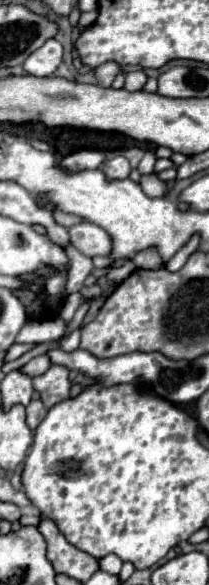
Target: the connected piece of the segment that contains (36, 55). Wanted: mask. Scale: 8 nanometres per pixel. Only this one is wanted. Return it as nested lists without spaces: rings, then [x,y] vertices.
[[[51,38],[23,62],[23,70],[31,76],[51,76],[59,68],[61,60],[63,46],[55,38]]]

